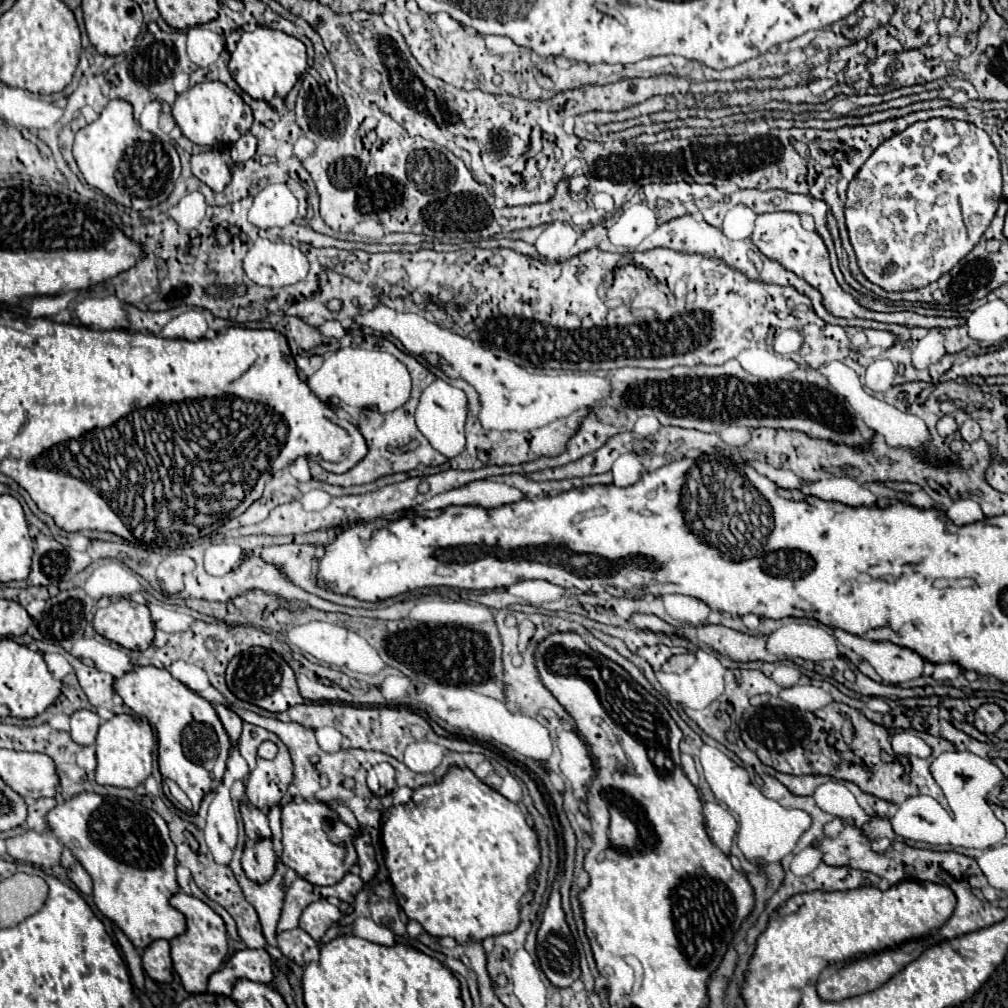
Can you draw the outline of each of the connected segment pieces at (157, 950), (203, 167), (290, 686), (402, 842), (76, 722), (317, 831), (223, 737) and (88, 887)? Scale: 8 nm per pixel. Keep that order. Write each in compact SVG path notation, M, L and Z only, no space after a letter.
M157 940L143 952L143 968L151 980L159 984L173 982L175 968L171 960L171 944L167 940Z
M207 150L191 156L193 174L205 182L213 192L223 192L231 182L233 160L229 150Z
M249 648L237 654L227 666L227 686L239 700L255 704L269 712L285 712L305 702L305 698L301 698L297 690L297 682L291 666L277 652L267 648Z
M451 768L439 784L417 788L409 804L385 810L381 840L397 902L409 920L423 924L427 934L437 938L449 936L465 944L517 928L521 900L529 890L529 878L539 866L537 834L527 826L517 804L481 784L471 770Z
M77 710L71 714L71 738L81 746L95 744L97 730L99 730L99 716L91 710Z
M305 800L301 804L289 802L283 806L283 854L281 860L285 866L293 868L301 878L317 886L337 884L349 868L357 862L353 848L355 832L337 820L337 814L331 812L325 804L317 800Z
M137 666L113 682L115 692L135 712L149 720L159 738L159 768L163 780L173 780L193 802L193 814L199 810L203 796L213 790L225 772L229 756L229 736L213 706L189 690L183 682L161 668Z
M69 848L63 850L61 856L61 866L67 872L67 876L73 880L73 884L83 892L83 894L93 894L93 880L87 874L87 870L81 866L81 862L73 856L73 852Z

